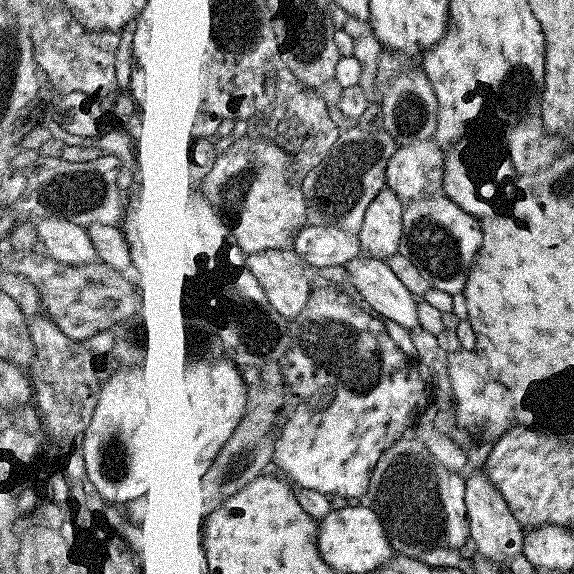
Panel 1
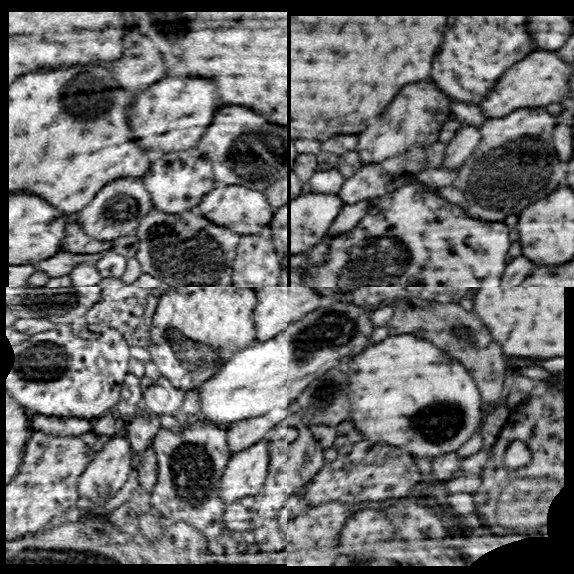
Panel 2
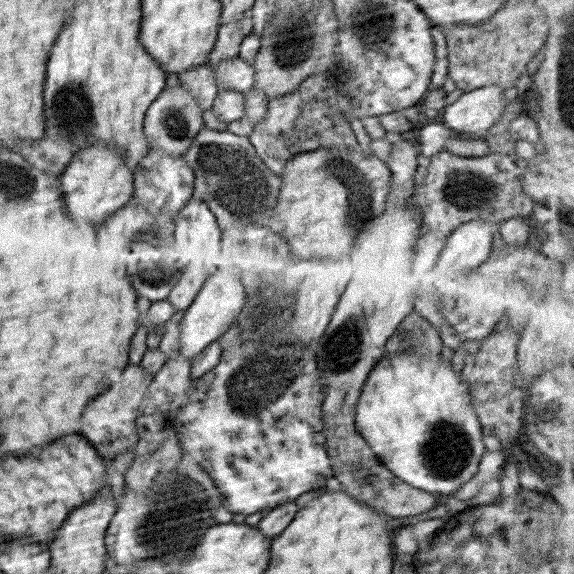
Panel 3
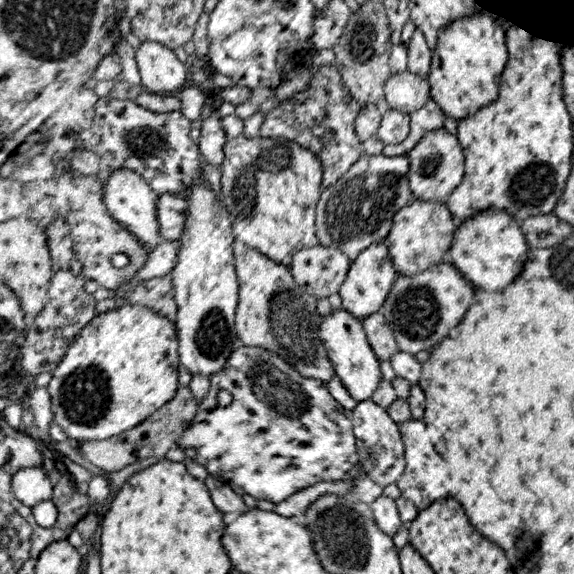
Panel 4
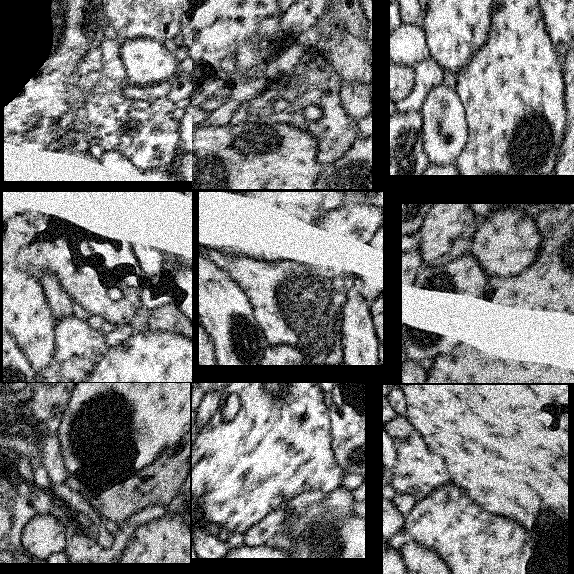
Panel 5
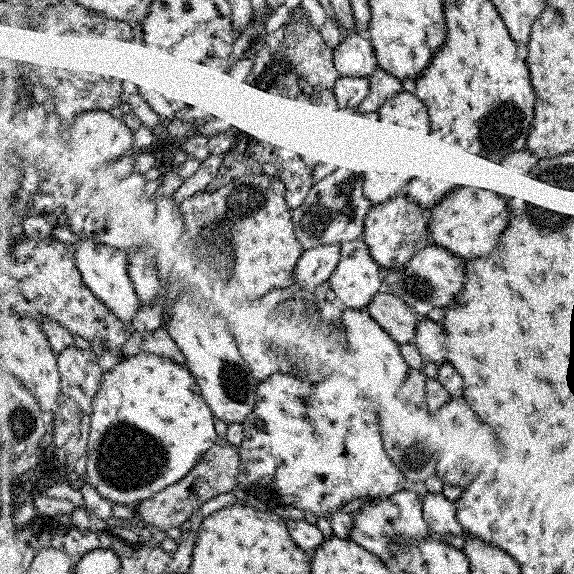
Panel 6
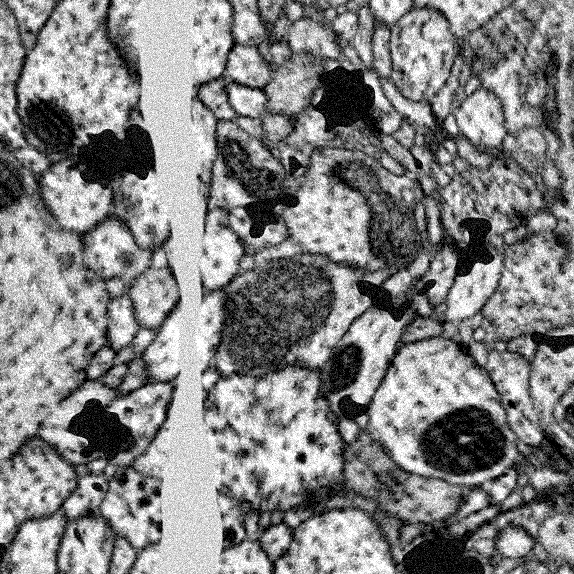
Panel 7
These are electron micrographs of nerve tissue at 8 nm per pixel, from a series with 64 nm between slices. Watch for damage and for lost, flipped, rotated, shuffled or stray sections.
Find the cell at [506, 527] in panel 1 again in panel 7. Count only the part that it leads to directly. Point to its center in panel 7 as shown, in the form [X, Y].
[26, 569]

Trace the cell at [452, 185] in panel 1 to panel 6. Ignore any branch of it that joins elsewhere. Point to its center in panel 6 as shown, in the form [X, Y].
[470, 220]

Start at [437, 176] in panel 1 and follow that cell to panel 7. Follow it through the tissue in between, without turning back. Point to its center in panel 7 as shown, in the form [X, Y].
[146, 203]

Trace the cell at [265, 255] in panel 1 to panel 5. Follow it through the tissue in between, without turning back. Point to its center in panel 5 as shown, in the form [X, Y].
[291, 306]

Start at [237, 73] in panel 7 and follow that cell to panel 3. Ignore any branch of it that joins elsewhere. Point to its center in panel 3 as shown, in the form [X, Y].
[234, 74]

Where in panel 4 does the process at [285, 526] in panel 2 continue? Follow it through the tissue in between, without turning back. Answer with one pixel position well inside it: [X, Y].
[61, 253]

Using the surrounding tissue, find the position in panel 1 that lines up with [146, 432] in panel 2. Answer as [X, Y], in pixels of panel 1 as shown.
[119, 147]

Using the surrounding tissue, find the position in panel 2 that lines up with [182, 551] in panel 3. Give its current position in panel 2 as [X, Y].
[545, 181]

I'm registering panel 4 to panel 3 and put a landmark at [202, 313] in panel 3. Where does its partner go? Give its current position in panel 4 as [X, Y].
[356, 353]

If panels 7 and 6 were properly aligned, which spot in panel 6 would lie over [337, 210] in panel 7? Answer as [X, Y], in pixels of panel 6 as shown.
[265, 243]

